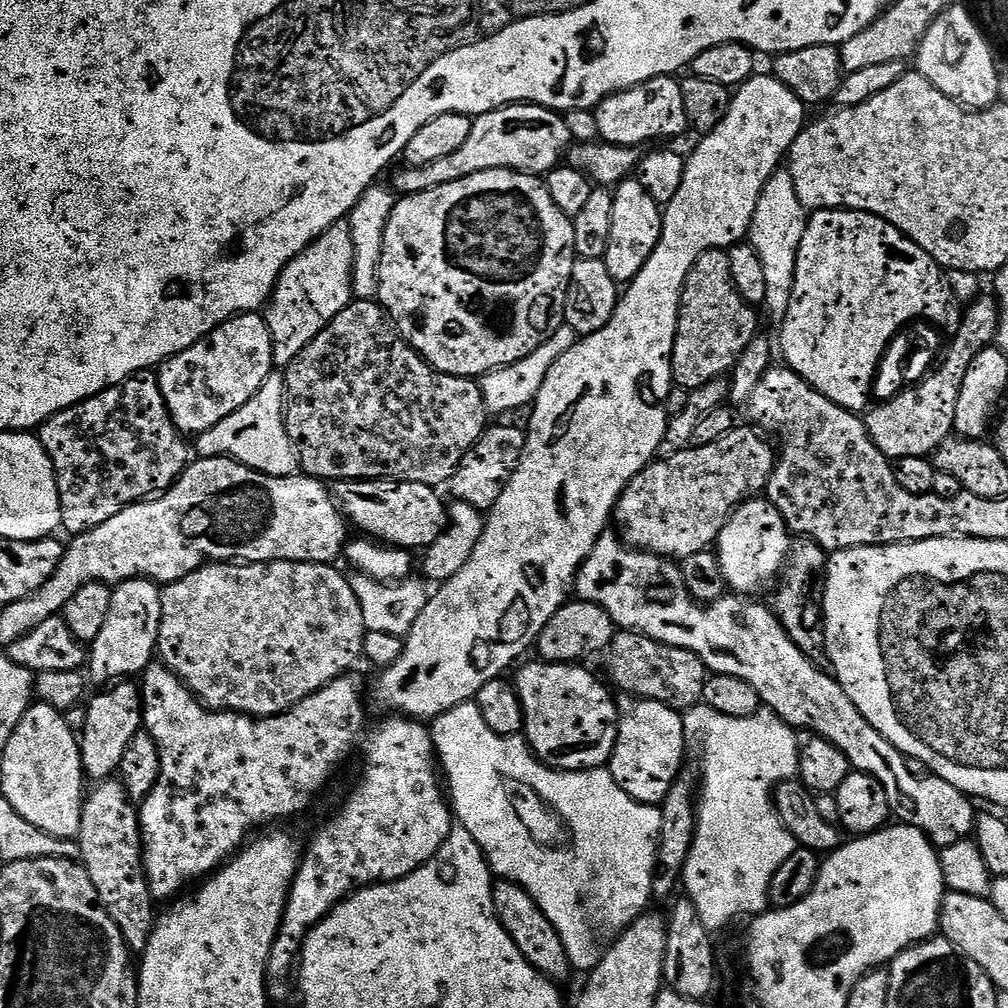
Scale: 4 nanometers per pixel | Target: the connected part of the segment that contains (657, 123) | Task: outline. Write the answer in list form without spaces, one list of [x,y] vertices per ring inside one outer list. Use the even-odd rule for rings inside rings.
[[[659,76],[648,81],[647,85],[639,84],[607,96],[604,101],[594,109],[598,122],[598,134],[605,144],[617,144],[623,148],[636,148],[640,144],[648,144],[651,140],[672,140],[683,132],[689,131],[686,118],[686,102],[682,102],[682,86],[676,76]]]

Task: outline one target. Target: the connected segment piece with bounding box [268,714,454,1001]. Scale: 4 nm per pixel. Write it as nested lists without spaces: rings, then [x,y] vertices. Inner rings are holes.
[[[399,714],[391,717],[393,720],[384,720],[368,736],[368,741],[364,744],[364,777],[360,780],[360,785],[352,792],[352,797],[348,800],[348,805],[333,818],[332,824],[328,824],[316,837],[313,838],[302,852],[300,869],[296,871],[296,881],[292,884],[292,893],[288,896],[288,906],[284,909],[284,918],[280,923],[280,934],[275,943],[272,944],[272,953],[268,959],[268,995],[273,1001],[284,1000],[288,996],[288,979],[293,979],[294,969],[298,964],[298,957],[304,946],[304,940],[307,939],[309,932],[316,924],[319,924],[324,917],[329,916],[332,909],[342,901],[347,900],[353,892],[360,891],[361,888],[367,888],[374,884],[388,884],[392,880],[403,880],[404,877],[416,872],[423,866],[429,864],[438,854],[440,847],[448,841],[450,830],[454,827],[454,812],[446,799],[445,789],[442,787],[441,777],[438,775],[438,757],[436,747],[432,745],[431,731],[421,721],[414,720]]]

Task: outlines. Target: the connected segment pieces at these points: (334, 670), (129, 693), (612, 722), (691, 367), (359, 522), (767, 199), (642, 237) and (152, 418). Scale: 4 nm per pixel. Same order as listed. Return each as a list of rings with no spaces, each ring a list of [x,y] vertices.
[[[269,560],[266,564],[243,562],[208,562],[197,572],[176,580],[161,591],[162,626],[158,645],[159,659],[167,665],[184,685],[188,687],[206,707],[218,712],[241,712],[244,716],[277,716],[294,706],[340,676],[349,675],[364,655],[364,615],[362,606],[352,589],[351,579],[339,572],[339,567],[330,564],[307,564],[297,560]]]
[[[113,683],[105,692],[96,697],[93,695],[87,701],[86,726],[79,741],[80,757],[89,781],[103,782],[115,777],[120,770],[122,754],[126,754],[126,746],[130,746],[132,739],[144,728],[144,697],[141,689],[132,684],[135,683]]]
[[[528,664],[514,679],[524,711],[524,730],[532,753],[543,764],[562,772],[603,768],[611,761],[616,745],[618,713],[614,696],[584,666],[576,664]]]
[[[724,250],[703,252],[694,262],[690,274],[686,274],[684,292],[680,296],[680,313],[676,323],[676,341],[672,347],[672,378],[675,387],[680,390],[691,390],[706,386],[706,382],[727,377],[740,361],[750,342],[758,335],[756,328],[757,309],[747,304],[732,285],[730,258]]]
[[[341,480],[335,485],[334,499],[340,506],[349,525],[353,529],[361,528],[365,537],[371,538],[385,546],[405,550],[427,550],[448,528],[447,503],[440,501],[440,496],[431,484],[406,482],[405,480]]]
[[[778,170],[766,182],[762,194],[758,198],[758,206],[754,210],[754,218],[750,229],[752,249],[762,258],[762,266],[766,273],[766,298],[764,304],[776,322],[783,322],[790,306],[790,294],[794,290],[794,274],[798,250],[802,246],[802,238],[806,234],[809,213],[798,198],[798,190],[794,186],[794,178],[786,170]]]
[[[629,178],[615,185],[609,244],[603,261],[606,270],[610,270],[610,278],[614,278],[617,285],[627,285],[640,273],[642,266],[646,266],[650,254],[654,254],[658,246],[663,225],[661,205],[650,198],[650,194],[646,194],[646,186],[642,186],[639,179]]]
[[[152,374],[134,375],[114,388],[107,388],[81,404],[54,414],[40,425],[38,435],[54,466],[60,487],[61,525],[65,529],[73,528],[71,531],[76,534],[94,530],[102,526],[102,522],[110,522],[114,514],[130,504],[139,504],[142,500],[167,492],[190,463],[189,441],[174,426],[172,415],[162,398],[159,379]]]

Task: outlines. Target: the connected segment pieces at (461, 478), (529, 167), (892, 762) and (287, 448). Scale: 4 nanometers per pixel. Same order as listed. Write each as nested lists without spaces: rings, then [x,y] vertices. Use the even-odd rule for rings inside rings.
[[[500,424],[485,428],[482,438],[462,458],[462,462],[456,467],[450,481],[453,497],[456,500],[466,502],[474,506],[479,512],[489,513],[502,498],[502,490],[512,481],[512,475],[516,473],[516,467],[526,451],[526,432],[523,427],[511,428],[508,424]]]
[[[508,104],[475,117],[470,138],[466,138],[454,154],[421,168],[401,167],[396,176],[397,193],[413,196],[434,186],[446,186],[446,182],[458,182],[458,178],[466,178],[482,170],[509,168],[515,172],[547,174],[565,159],[572,143],[572,135],[561,113],[537,104]]]
[[[616,534],[600,537],[600,543],[588,555],[588,561],[576,575],[574,588],[579,599],[602,606],[602,610],[610,614],[617,629],[643,632],[645,636],[663,644],[690,650],[698,654],[698,658],[702,658],[709,673],[717,676],[737,676],[742,678],[742,682],[750,682],[750,686],[758,690],[761,705],[765,709],[775,712],[797,730],[815,732],[817,736],[826,738],[831,744],[838,746],[842,754],[846,754],[849,765],[855,771],[874,777],[886,790],[891,815],[899,823],[922,830],[937,849],[950,846],[959,840],[967,840],[973,835],[978,815],[977,809],[972,809],[973,801],[954,786],[950,786],[950,782],[946,782],[941,776],[929,774],[923,780],[910,774],[906,757],[889,740],[882,738],[882,734],[878,734],[878,730],[874,730],[874,726],[870,726],[866,718],[862,718],[854,702],[850,702],[846,690],[842,690],[842,686],[836,681],[835,675],[829,674],[823,668],[815,668],[806,658],[806,654],[802,654],[802,650],[798,650],[798,646],[790,642],[786,630],[780,625],[779,618],[769,605],[767,608],[760,604],[764,602],[753,602],[739,594],[729,594],[718,602],[703,605],[686,590],[679,563],[663,556],[653,556],[647,550],[633,550]]]
[[[273,370],[253,400],[246,402],[246,406],[242,406],[222,422],[218,422],[218,426],[195,437],[195,455],[200,458],[231,456],[233,460],[266,476],[295,476],[298,472],[298,457],[284,425],[285,411],[284,372]]]

